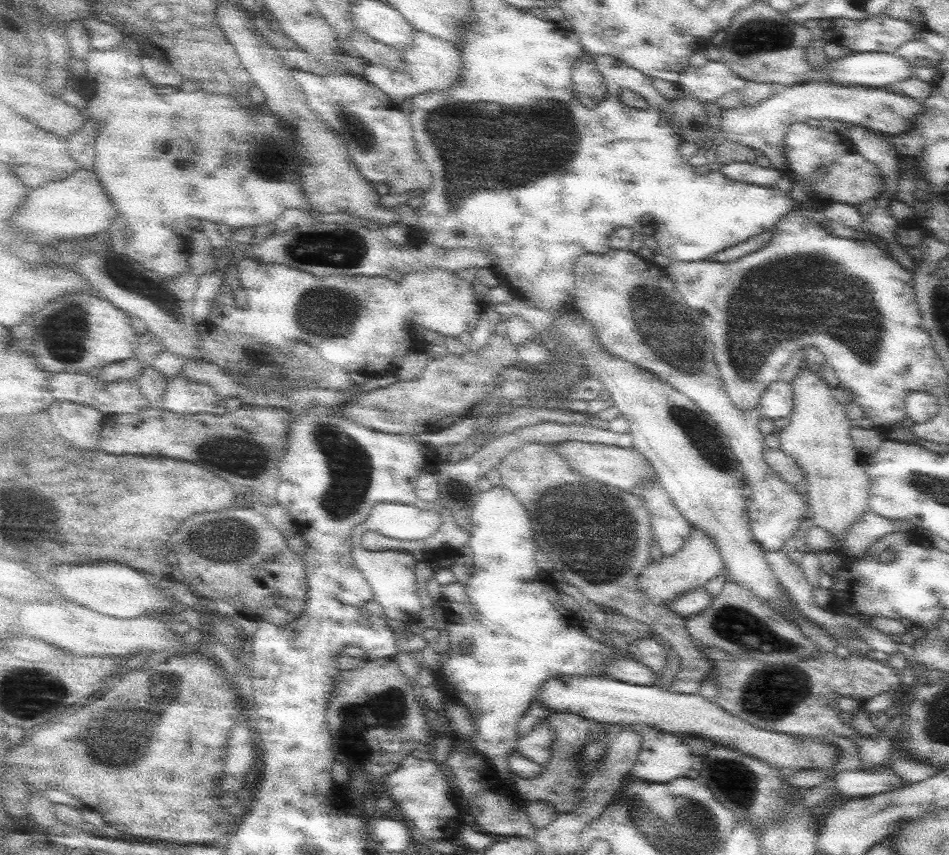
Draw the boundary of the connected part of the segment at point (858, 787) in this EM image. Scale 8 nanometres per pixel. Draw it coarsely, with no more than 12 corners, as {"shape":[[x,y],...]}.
{"shape":[[892,766],[832,774],[837,793],[872,797],[906,781]]}

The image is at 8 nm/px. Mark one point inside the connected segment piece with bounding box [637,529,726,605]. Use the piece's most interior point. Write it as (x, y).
(699, 561)

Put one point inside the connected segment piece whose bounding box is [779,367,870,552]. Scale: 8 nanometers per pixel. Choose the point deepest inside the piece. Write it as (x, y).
(818, 436)

